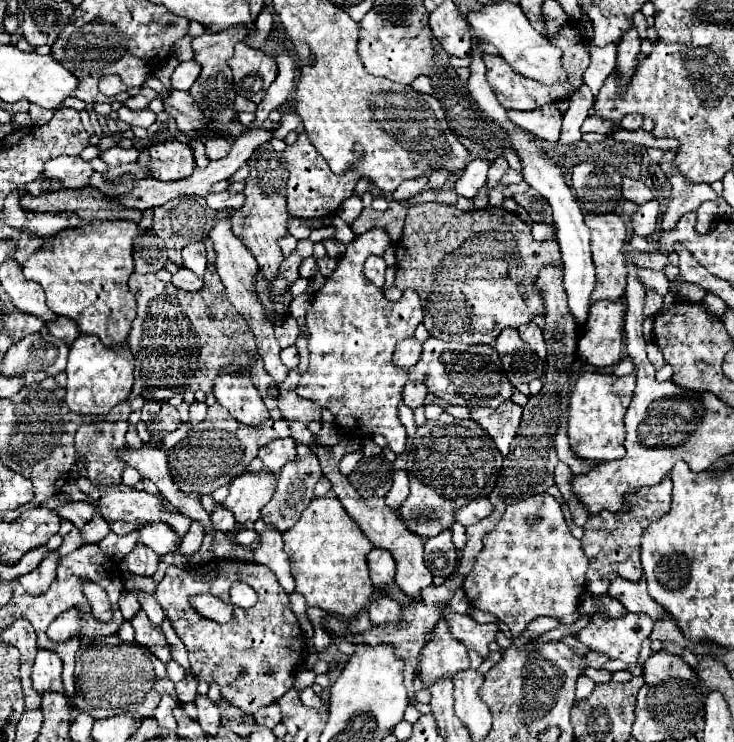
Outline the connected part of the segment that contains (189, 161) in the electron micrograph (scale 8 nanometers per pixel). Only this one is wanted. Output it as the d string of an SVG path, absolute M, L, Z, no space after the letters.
M169 139L163 143L149 145L147 153L151 159L151 173L155 179L177 181L189 177L195 169L193 151L181 141Z

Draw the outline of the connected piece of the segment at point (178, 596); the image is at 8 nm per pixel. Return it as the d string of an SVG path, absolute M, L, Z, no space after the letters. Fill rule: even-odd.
M213 559L207 565L183 569L169 567L153 595L165 611L165 617L171 621L177 637L189 651L193 675L207 683L215 681L221 687L221 695L243 713L255 715L257 709L277 701L293 687L293 675L305 663L309 649L305 649L307 641L297 617L289 609L289 595L283 591L269 567L235 559ZM233 581L245 581L259 591L259 599L251 609L235 607L233 619L225 625L193 613L193 607L189 605L191 595L213 593L215 597L229 601Z

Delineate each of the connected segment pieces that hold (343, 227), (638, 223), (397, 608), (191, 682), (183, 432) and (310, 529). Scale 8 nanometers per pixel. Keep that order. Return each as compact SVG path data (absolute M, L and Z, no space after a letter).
M335 215L335 217L331 217L331 225L335 227L335 239L337 241L341 241L341 243L345 243L345 245L349 245L353 239L355 239L355 233L351 231L351 227L339 217L339 215Z
M651 199L637 207L635 215L631 217L631 229L635 235L651 237L659 225L659 201Z
M377 597L369 605L369 617L373 625L399 621L401 619L401 605L391 597Z
M183 677L179 683L175 683L175 691L181 703L191 703L197 695L197 681L193 677Z
M184 422L178 430L167 433L162 442L159 444L160 449L168 451L175 448L179 441L187 437L187 433L191 431L192 427L191 423Z
M337 497L313 499L299 521L283 531L283 543L291 561L295 591L305 597L309 607L355 617L371 601L373 583L369 579L365 557L373 549L373 543L347 515Z

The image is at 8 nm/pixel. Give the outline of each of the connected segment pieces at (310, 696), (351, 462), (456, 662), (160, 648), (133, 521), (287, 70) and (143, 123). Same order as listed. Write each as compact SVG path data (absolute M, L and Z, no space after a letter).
M305 689L305 691L301 693L301 703L303 703L305 707L313 707L313 709L317 709L317 711L325 711L325 703L313 693L313 689Z
M359 447L357 451L353 451L353 453L349 453L349 455L345 455L343 459L341 459L341 465L339 465L339 471L343 473L343 475L349 475L353 469L355 469L355 465L359 463L359 459L363 457L363 447Z
M439 619L433 629L433 637L421 651L421 681L425 687L433 685L441 677L453 677L453 671L461 671L469 667L467 647L459 643L447 629L445 619Z
M139 611L133 619L131 625L135 629L135 641L141 643L145 649L149 649L157 659L161 659L163 663L167 663L171 659L169 653L169 645L165 641L165 635L161 631L161 627L153 625L149 621L149 617L145 615L145 611Z
M79 479L79 489L97 503L97 507L101 509L101 515L103 519L109 523L111 531L117 533L119 537L131 533L135 527L139 527L141 523L155 523L155 521L165 521L167 525L171 525L175 529L175 533L179 537L185 537L185 533L189 531L189 525L191 525L191 519L181 515L181 513L171 513L171 511L165 511L163 509L163 499L157 497L157 495L151 495L147 491L137 491L133 487L127 487L127 485L113 485L113 487L93 487L89 483L89 479Z
M281 51L279 57L275 57L277 65L279 65L279 75L277 79L273 81L271 89L265 93L265 99L257 105L257 111L255 111L255 119L245 127L245 129L259 129L261 123L267 119L267 115L273 111L273 109L279 109L291 95L293 91L293 77L295 77L295 65L293 65L293 59L287 51Z
M121 107L119 111L119 119L121 121L125 121L125 123L129 123L129 125L139 125L139 127L149 127L151 123L155 123L157 121L157 115L149 109L149 107L145 107L145 109L141 109L141 111L133 111L133 109L129 109L129 107Z

